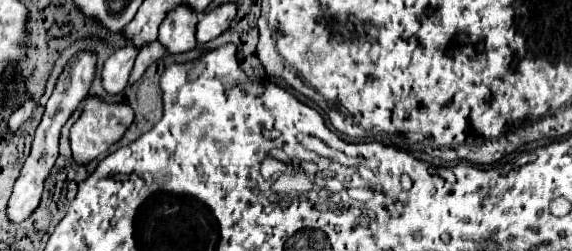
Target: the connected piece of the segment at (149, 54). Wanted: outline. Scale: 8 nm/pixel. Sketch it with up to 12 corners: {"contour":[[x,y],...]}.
{"contour":[[161,43],[143,47],[129,75],[129,85],[139,81],[151,63],[161,61]]}

